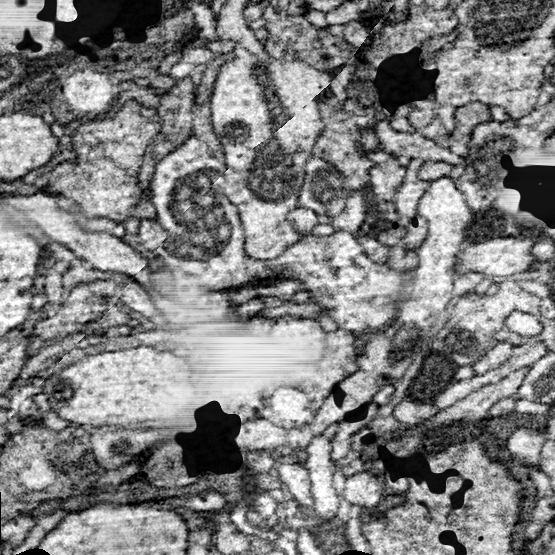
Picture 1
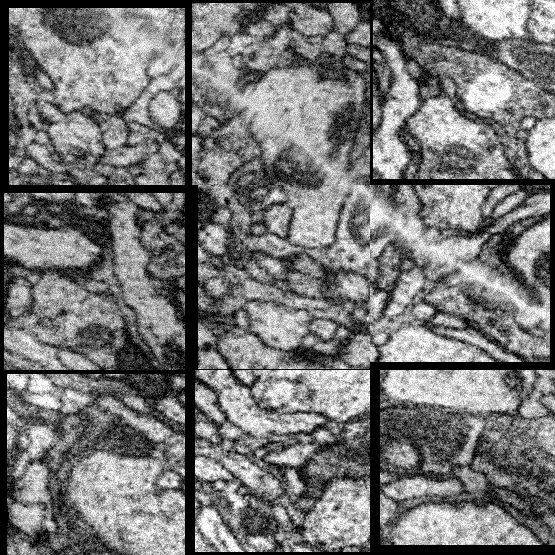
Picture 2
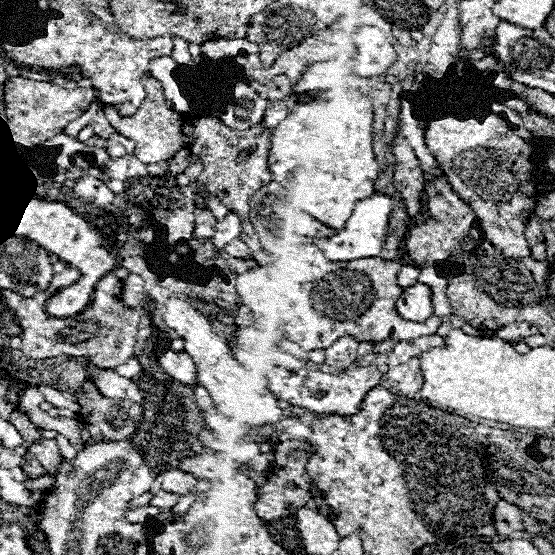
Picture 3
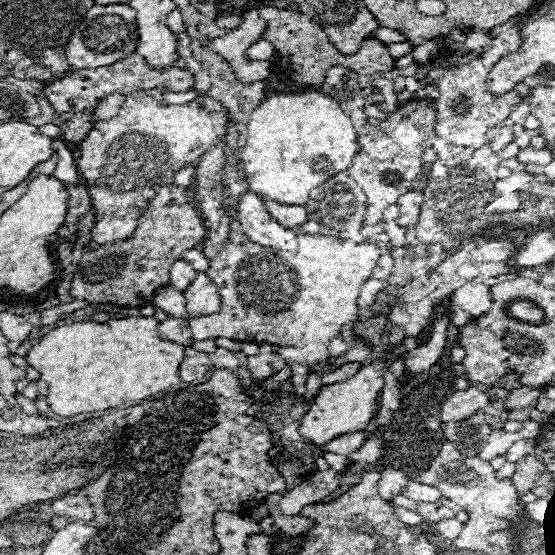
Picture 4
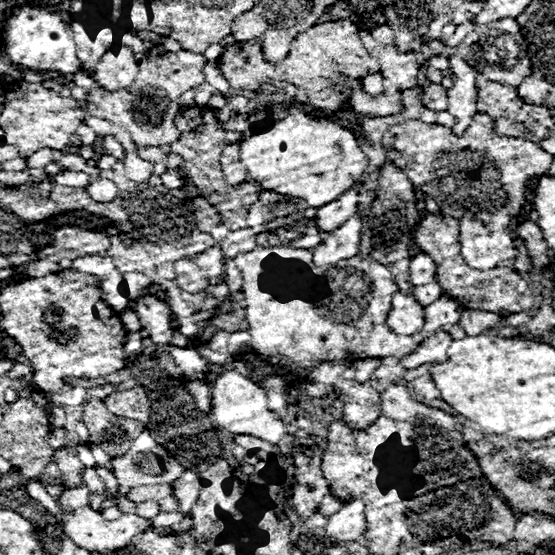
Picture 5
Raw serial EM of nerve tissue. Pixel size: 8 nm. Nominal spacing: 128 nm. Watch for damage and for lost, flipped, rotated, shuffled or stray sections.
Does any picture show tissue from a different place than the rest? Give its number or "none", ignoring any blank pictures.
none

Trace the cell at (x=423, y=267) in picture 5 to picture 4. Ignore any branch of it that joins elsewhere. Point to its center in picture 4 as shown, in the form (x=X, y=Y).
(x=194, y=257)

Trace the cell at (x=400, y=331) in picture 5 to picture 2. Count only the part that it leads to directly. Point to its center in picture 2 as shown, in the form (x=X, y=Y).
(x=409, y=284)

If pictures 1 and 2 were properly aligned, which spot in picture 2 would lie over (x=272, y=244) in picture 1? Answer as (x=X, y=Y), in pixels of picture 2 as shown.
(x=308, y=236)

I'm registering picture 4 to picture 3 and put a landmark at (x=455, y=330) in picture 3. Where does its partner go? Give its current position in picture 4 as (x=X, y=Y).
(x=154, y=317)

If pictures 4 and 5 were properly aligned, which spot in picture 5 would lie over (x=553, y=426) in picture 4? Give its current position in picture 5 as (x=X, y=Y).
(x=36, y=414)

